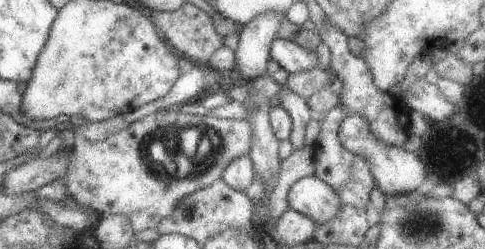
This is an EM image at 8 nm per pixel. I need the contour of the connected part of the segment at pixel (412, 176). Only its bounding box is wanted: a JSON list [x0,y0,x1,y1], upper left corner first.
[336,115,426,195]

